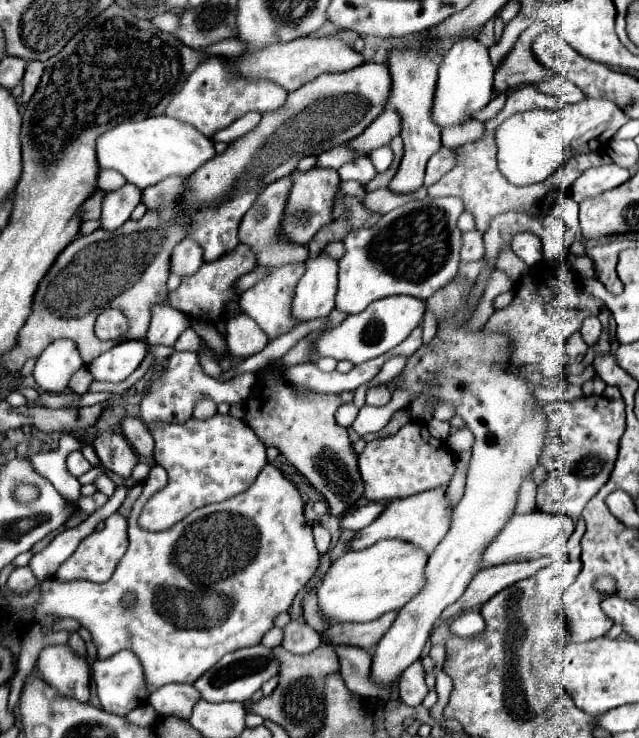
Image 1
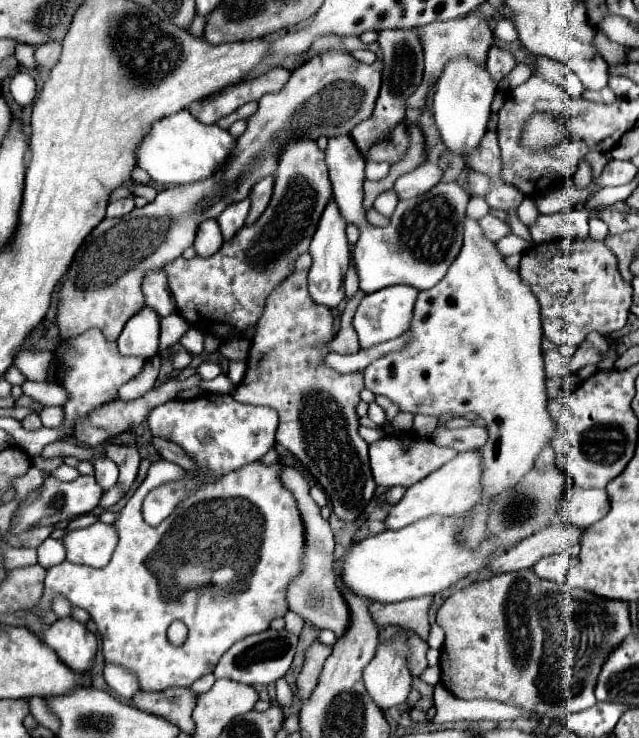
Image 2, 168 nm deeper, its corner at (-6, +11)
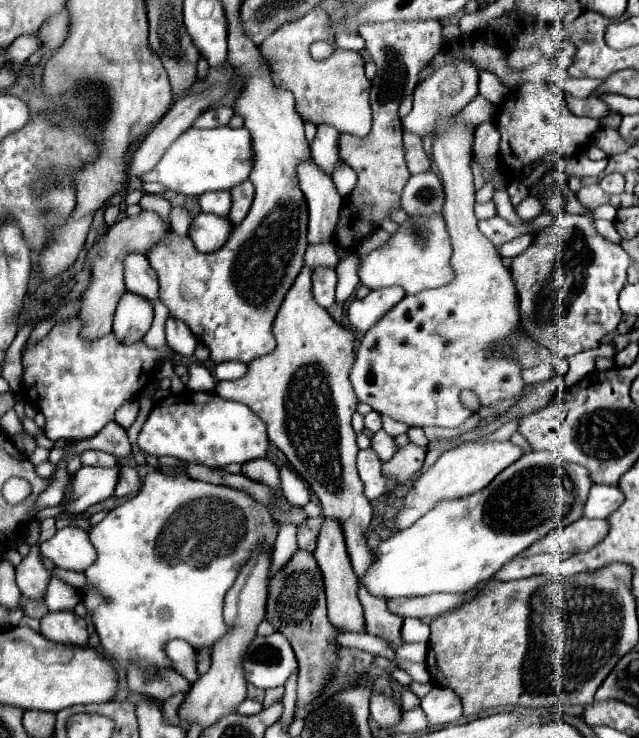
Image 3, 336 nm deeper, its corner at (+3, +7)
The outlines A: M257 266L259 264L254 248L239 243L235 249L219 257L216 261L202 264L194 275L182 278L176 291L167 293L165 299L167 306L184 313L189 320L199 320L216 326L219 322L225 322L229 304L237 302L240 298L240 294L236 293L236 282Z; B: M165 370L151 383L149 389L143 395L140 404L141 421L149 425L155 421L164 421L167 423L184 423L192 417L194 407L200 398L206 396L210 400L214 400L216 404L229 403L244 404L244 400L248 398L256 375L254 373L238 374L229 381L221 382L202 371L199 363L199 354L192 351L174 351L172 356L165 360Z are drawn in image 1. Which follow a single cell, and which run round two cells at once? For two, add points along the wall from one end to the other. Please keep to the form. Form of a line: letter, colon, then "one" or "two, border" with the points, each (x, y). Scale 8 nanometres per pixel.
A: one
B: one

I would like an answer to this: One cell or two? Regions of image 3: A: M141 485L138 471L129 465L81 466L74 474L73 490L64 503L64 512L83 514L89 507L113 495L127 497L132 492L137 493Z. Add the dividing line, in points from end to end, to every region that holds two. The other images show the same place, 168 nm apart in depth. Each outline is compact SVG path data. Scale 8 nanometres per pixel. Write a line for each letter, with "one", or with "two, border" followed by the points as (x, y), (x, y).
A: two, border (122, 466), (119, 469), (117, 482), (113, 488), (114, 494)

